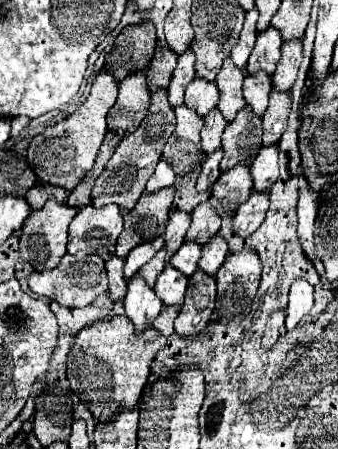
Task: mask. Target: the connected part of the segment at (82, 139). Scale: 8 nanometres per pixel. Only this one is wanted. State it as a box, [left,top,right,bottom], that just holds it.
[28,71,118,191]

